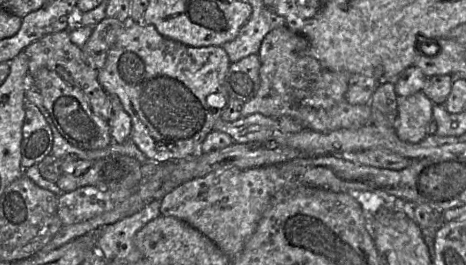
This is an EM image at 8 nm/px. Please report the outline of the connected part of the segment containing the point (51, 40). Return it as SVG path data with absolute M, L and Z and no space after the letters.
M63 30L57 33L50 33L32 42L23 51L29 58L28 73L32 78L42 68L55 69L62 67L82 89L92 111L99 117L108 121L109 99L98 81L98 70L89 66L82 54L81 48L72 43L69 37L70 31Z

